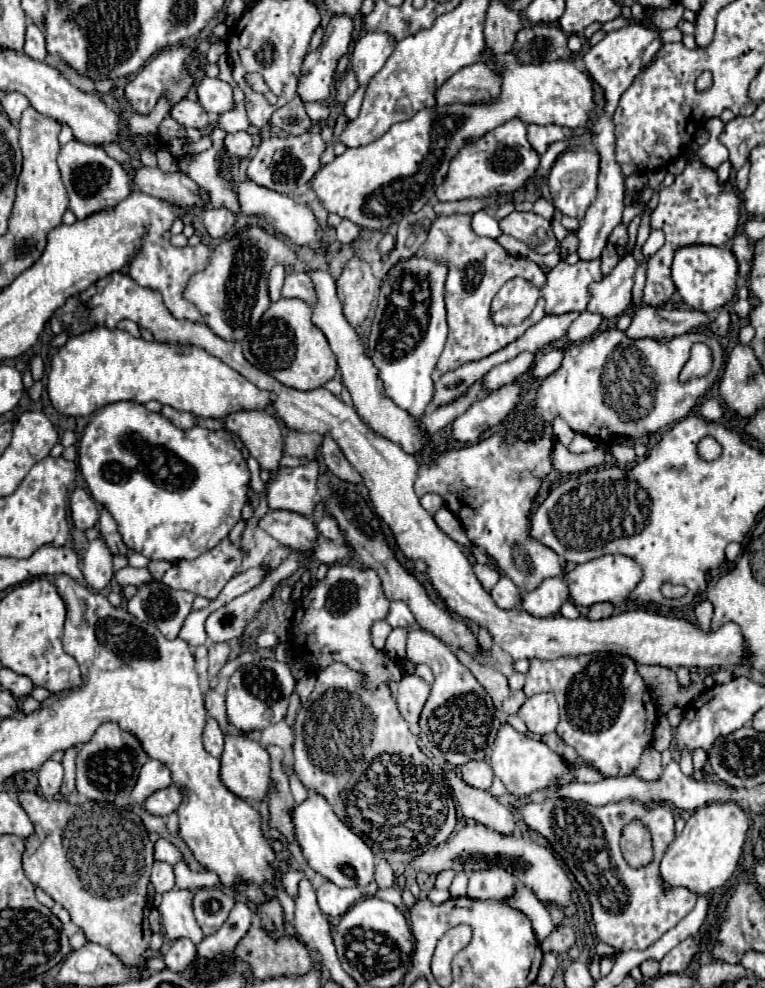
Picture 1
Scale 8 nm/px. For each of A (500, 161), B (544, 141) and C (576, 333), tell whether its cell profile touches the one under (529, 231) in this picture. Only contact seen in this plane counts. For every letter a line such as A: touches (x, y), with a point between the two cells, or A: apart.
A: apart
B: apart
C: apart

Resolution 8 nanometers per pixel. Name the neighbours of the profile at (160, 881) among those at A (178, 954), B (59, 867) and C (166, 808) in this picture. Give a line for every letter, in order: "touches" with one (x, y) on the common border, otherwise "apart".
A: apart
B: touches (151, 870)
C: apart

